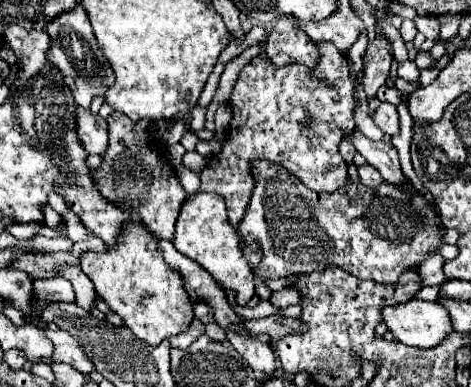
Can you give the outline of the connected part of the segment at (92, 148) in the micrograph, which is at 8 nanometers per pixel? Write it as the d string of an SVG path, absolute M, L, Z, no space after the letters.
M77 107L77 139L89 155L103 155L107 149L107 121L99 115L93 115L85 107Z

